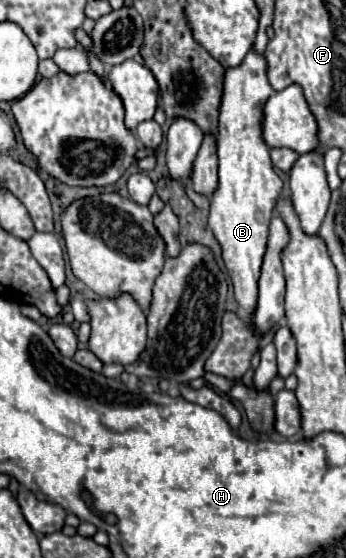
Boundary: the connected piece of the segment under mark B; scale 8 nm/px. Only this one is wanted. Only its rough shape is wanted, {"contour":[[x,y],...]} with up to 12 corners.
{"contour":[[264,55],[228,69],[208,227],[254,317],[282,193],[262,139]]}

